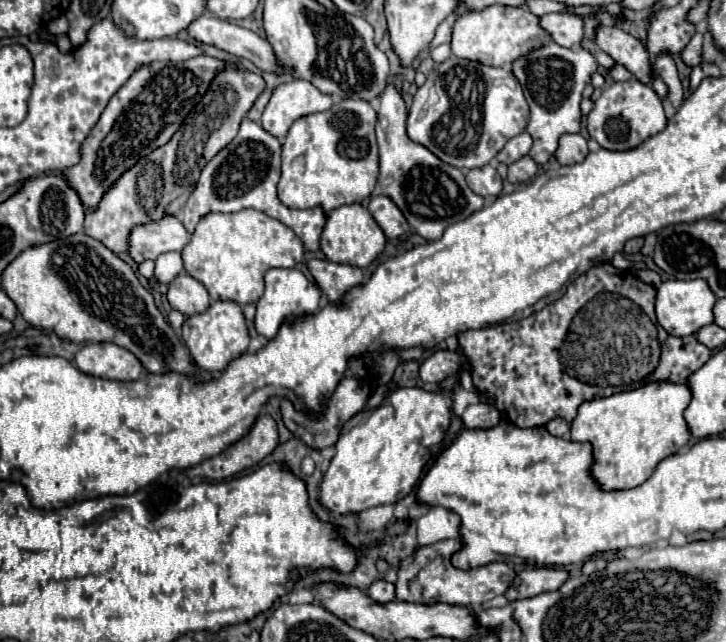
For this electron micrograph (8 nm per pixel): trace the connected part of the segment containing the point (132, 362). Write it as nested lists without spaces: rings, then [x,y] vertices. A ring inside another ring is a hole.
[[[88,343],[76,353],[76,367],[82,373],[118,379],[118,381],[136,381],[144,373],[140,359],[128,349],[116,343]]]

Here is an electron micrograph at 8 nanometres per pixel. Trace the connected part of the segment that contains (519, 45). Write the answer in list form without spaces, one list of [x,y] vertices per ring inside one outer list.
[[[490,5],[484,11],[468,11],[456,19],[452,29],[452,53],[460,59],[502,67],[506,63],[512,63],[520,55],[526,55],[528,51],[540,47],[548,39],[548,33],[538,27],[538,17],[524,7]]]

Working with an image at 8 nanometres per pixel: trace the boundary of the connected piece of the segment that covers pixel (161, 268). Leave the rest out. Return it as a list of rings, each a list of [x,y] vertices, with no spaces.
[[[162,253],[156,259],[156,269],[154,269],[154,279],[160,283],[170,283],[174,277],[182,271],[182,257],[180,253]]]

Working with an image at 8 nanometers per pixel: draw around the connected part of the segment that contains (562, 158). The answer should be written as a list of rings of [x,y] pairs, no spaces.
[[[564,135],[556,149],[556,159],[560,165],[574,165],[584,161],[588,155],[588,145],[582,135]]]

